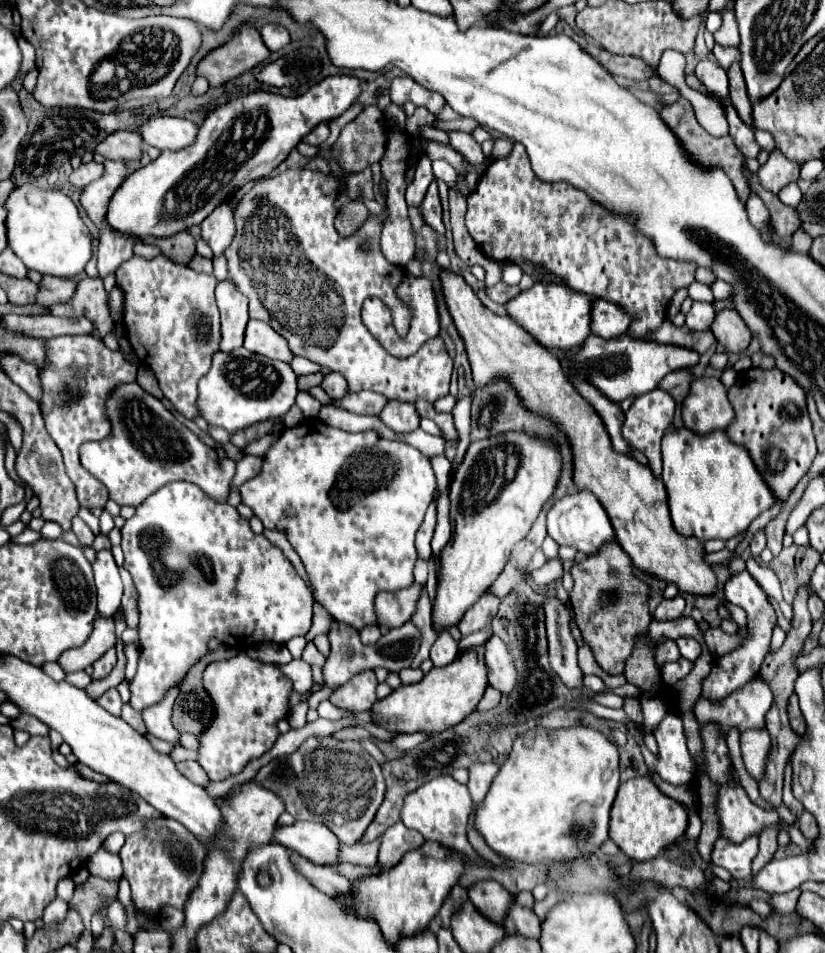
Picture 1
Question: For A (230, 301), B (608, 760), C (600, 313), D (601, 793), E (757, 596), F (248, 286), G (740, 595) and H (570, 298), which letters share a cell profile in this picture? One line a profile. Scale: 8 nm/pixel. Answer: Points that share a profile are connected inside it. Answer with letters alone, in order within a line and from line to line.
A
B D
C
E G
F
H

